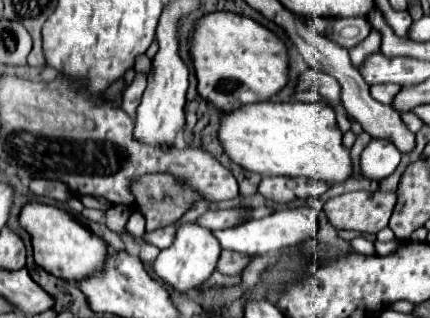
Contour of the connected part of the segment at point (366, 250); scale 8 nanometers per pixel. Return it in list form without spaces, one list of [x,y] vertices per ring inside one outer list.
[[[361,236],[352,239],[350,241],[350,245],[356,252],[360,254],[369,255],[369,256],[376,254],[374,241],[367,240]]]

